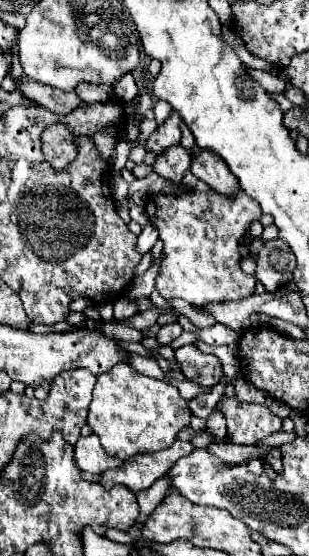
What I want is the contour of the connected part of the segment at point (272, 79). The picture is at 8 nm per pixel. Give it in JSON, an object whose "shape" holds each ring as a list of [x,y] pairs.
{"shape":[[[247,68],[247,70],[249,70],[249,74],[251,74],[269,94],[283,94],[283,92],[285,92],[285,82],[283,82],[279,76],[271,74],[271,72],[263,72],[263,70],[251,70],[251,68]]]}

